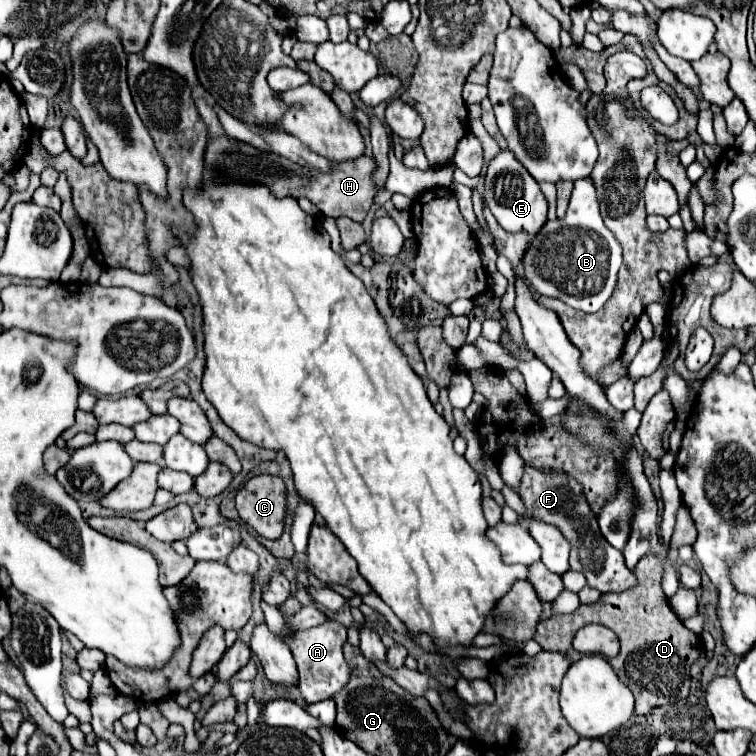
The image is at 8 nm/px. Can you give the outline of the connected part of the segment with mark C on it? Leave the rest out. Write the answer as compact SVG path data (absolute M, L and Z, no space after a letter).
M253 476L237 492L239 516L265 538L281 538L285 528L285 482L277 476Z

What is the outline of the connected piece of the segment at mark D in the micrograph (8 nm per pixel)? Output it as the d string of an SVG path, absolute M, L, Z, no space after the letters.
M643 556L635 566L635 576L639 580L635 588L621 594L603 594L599 602L589 606L581 604L567 616L551 616L547 620L541 620L535 634L535 640L543 646L543 650L559 652L575 662L579 658L579 654L571 646L575 632L591 622L609 626L621 642L621 652L611 658L609 664L635 694L637 714L647 714L657 706L685 700L689 696L689 668L701 652L701 638L687 630L669 608L667 596L661 588L663 564L663 556Z

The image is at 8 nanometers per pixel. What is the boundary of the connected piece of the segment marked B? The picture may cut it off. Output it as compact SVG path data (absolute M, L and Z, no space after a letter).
M581 178L575 182L567 216L563 220L553 220L553 222L549 220L541 228L541 232L533 236L533 242L529 244L529 260L531 260L529 262L529 284L541 296L559 298L567 306L581 310L581 312L597 312L609 300L617 284L617 270L621 266L621 246L603 224L603 216L597 204L597 194L595 194L591 178Z

